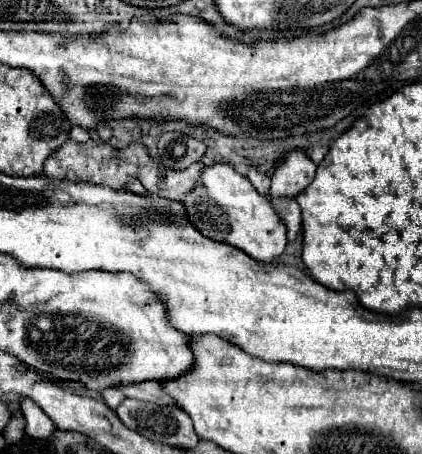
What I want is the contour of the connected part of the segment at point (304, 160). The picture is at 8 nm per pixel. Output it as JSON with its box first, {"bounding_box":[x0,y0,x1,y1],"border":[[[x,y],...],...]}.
{"bounding_box":[271,150,317,196],"border":[[[293,150],[271,176],[273,196],[297,196],[315,178],[317,166],[303,152]]]}

